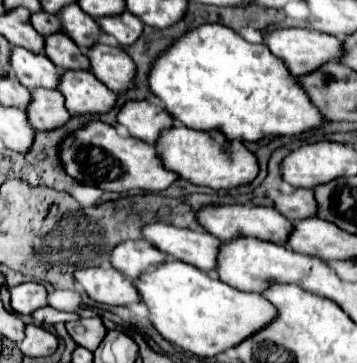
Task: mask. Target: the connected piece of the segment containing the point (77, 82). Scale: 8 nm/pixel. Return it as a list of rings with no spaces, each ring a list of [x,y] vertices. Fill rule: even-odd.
[[[68,70],[58,88],[66,98],[66,108],[72,116],[106,114],[116,106],[116,94],[104,86],[92,72]]]

